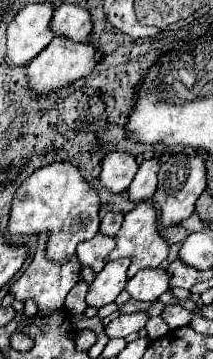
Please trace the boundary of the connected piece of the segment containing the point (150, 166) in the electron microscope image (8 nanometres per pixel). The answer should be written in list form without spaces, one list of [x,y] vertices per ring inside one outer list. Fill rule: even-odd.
[[[146,159],[140,165],[140,169],[128,189],[132,201],[140,201],[140,199],[144,201],[154,195],[156,185],[158,185],[158,171],[160,171],[160,163],[156,159]]]

